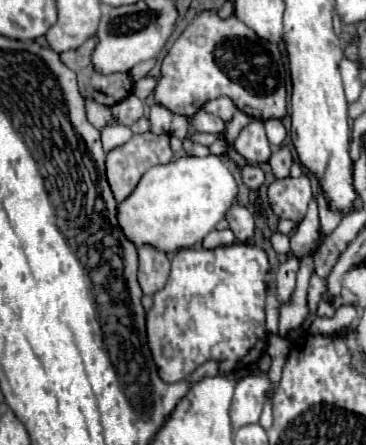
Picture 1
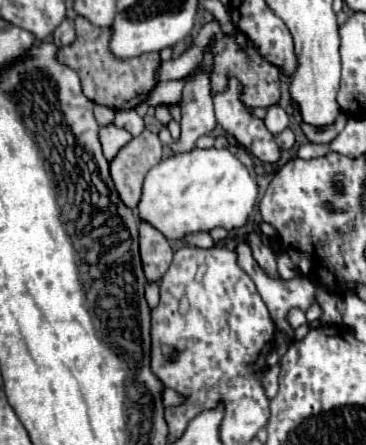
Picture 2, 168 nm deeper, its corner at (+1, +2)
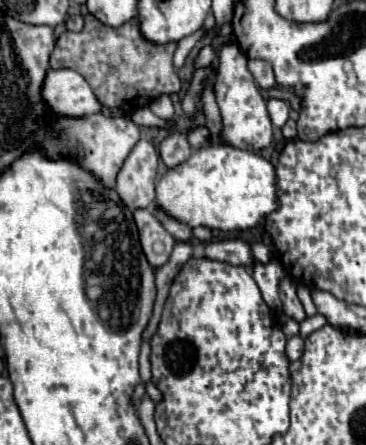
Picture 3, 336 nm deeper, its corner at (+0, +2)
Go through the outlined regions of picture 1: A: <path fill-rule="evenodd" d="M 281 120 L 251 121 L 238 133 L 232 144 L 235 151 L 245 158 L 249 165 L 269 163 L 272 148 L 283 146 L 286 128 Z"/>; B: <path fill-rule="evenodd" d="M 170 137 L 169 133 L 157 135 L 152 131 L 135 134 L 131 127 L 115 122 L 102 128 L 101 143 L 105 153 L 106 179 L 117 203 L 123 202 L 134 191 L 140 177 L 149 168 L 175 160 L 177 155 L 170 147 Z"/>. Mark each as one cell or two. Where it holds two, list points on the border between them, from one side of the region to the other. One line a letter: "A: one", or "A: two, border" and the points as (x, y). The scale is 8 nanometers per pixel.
A: two, border (262, 122), (267, 142), (272, 147)
B: two, border (135, 135), (120, 145), (105, 153)

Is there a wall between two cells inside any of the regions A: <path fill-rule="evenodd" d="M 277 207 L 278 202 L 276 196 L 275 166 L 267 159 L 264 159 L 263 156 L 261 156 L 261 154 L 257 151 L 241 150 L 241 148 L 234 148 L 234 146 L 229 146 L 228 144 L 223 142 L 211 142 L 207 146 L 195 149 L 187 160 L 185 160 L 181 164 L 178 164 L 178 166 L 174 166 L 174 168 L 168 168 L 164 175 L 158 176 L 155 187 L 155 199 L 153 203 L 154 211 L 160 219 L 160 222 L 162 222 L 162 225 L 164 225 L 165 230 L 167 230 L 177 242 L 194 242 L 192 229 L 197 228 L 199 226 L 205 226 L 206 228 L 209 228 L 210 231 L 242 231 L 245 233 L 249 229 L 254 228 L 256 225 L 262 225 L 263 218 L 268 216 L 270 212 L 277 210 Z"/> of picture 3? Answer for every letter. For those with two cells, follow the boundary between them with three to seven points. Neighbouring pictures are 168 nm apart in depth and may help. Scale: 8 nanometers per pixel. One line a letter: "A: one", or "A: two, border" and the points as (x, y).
A: two, border (154, 209), (157, 208), (169, 217), (192, 228)

